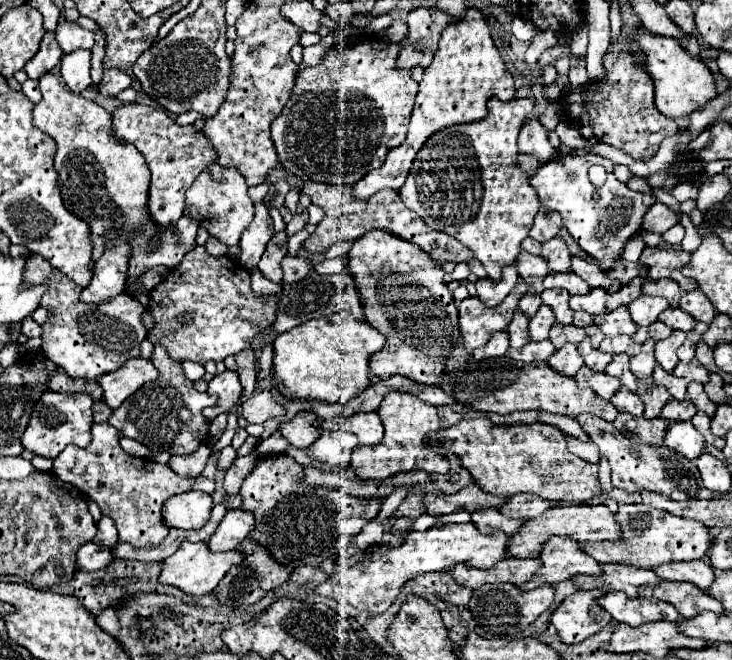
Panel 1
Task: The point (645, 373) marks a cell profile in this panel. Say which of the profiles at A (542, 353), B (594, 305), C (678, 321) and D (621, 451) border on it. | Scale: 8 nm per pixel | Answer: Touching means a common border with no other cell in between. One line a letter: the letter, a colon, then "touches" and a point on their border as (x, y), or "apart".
A: apart
B: apart
C: apart
D: apart

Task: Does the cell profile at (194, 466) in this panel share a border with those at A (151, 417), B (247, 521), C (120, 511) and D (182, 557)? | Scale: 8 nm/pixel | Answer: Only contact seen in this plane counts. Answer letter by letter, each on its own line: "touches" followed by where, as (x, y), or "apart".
A: touches (191, 453)
B: apart
C: touches (179, 474)
D: apart

